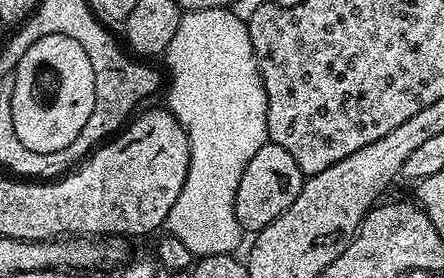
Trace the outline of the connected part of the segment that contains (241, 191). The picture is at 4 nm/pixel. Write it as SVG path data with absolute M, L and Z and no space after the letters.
M267 142L250 157L250 165L246 165L246 173L242 173L242 181L238 181L238 193L234 197L234 213L238 217L241 228L245 232L255 233L266 229L270 221L282 217L290 205L294 205L294 197L302 189L306 176L298 169L298 161L282 149L282 145Z

